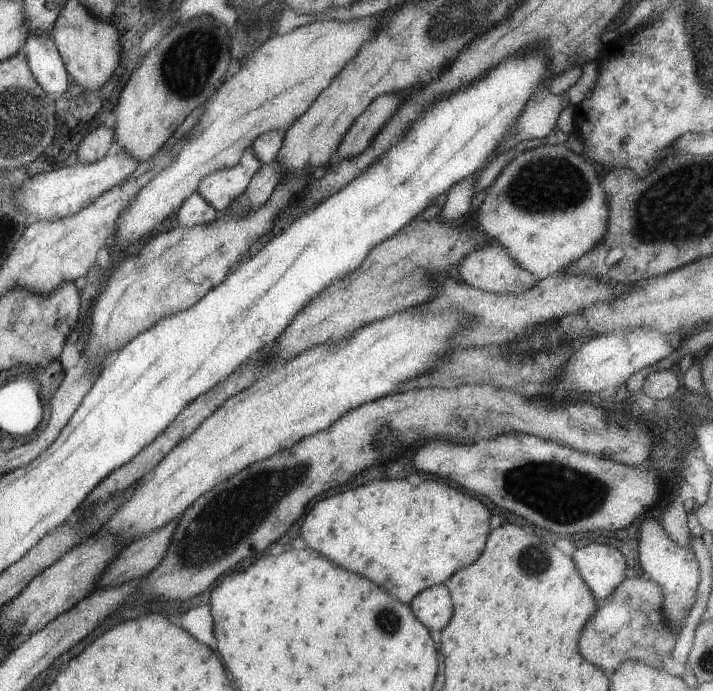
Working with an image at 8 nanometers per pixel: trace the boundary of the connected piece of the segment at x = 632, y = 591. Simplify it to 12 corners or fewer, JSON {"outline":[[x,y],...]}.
{"outline":[[626,578],[588,620],[582,656],[604,672],[663,669],[680,634],[661,584]]}

